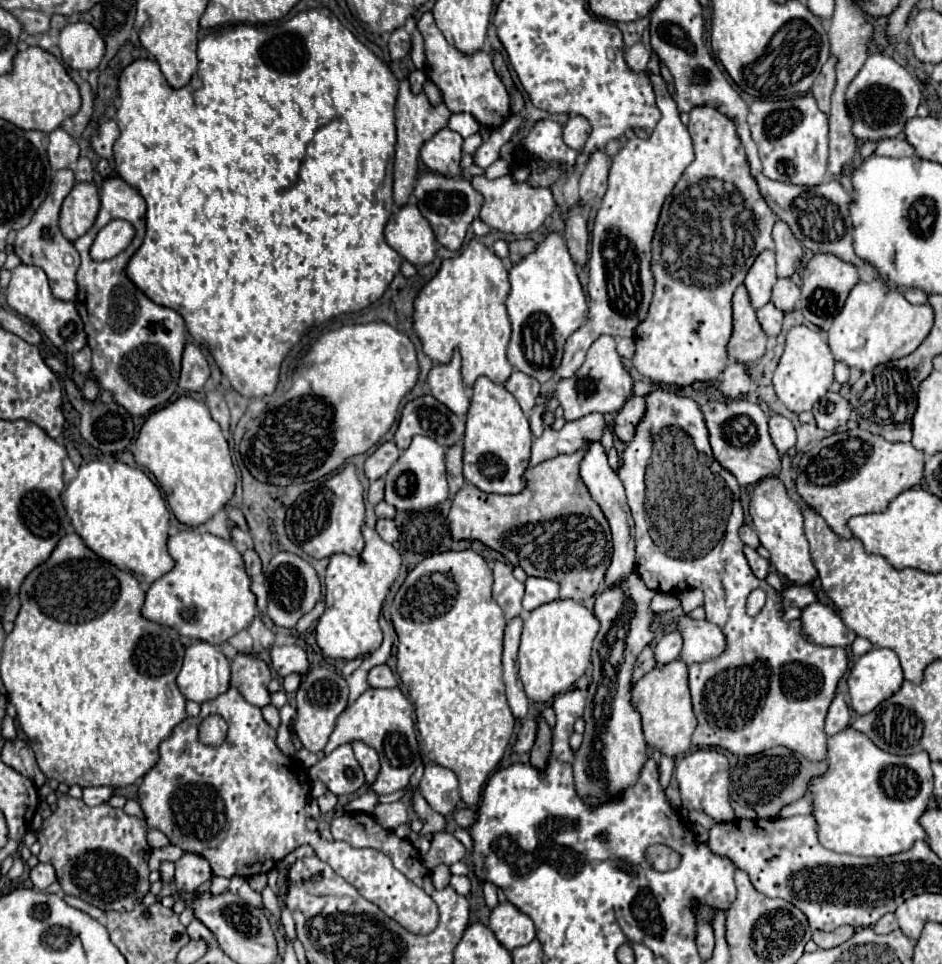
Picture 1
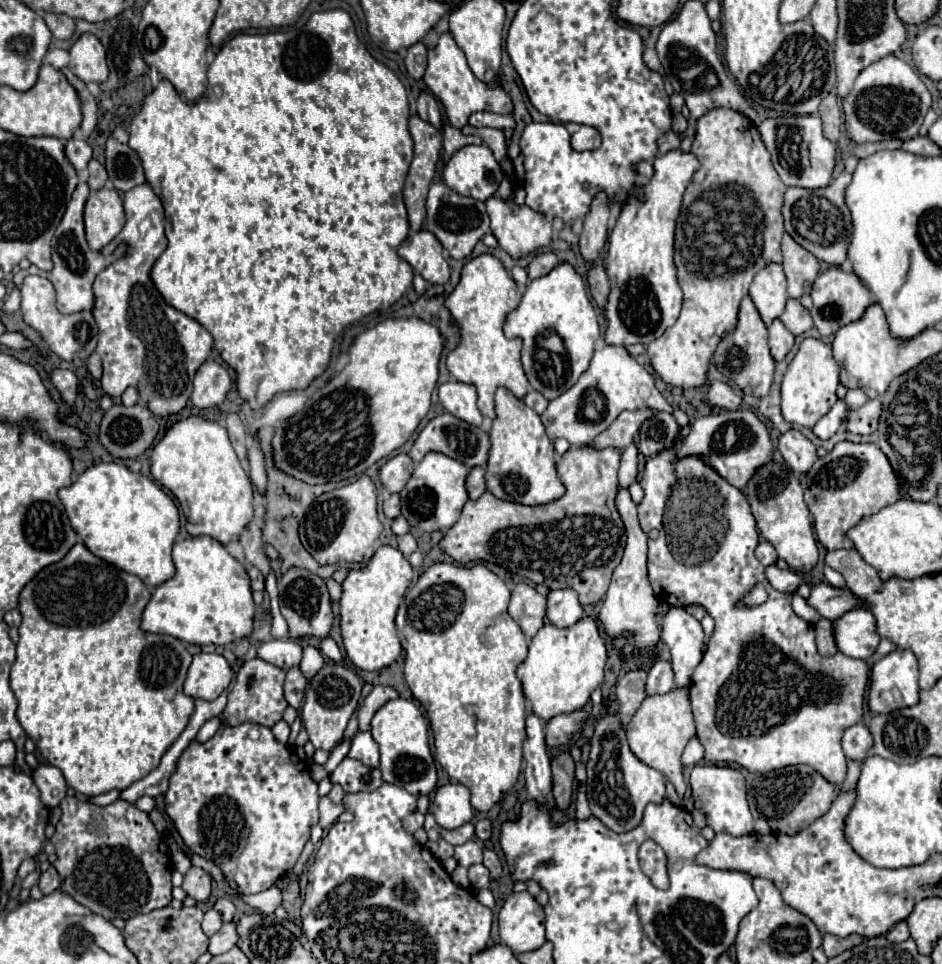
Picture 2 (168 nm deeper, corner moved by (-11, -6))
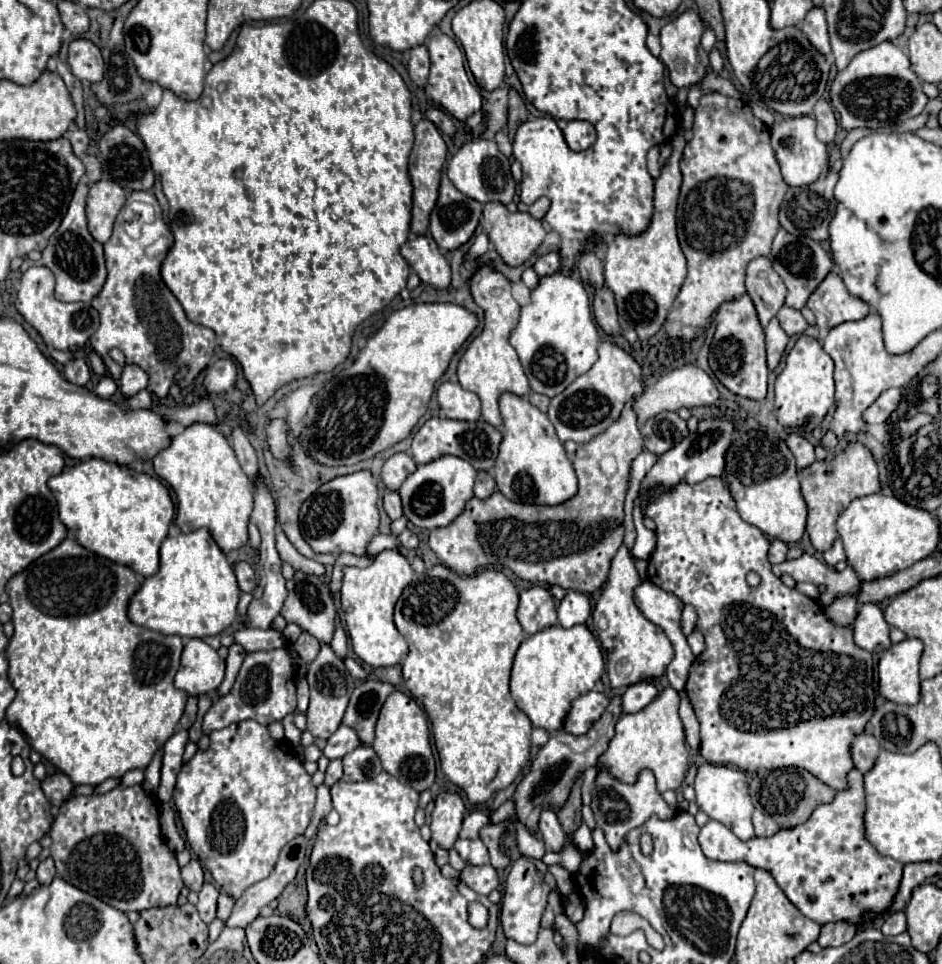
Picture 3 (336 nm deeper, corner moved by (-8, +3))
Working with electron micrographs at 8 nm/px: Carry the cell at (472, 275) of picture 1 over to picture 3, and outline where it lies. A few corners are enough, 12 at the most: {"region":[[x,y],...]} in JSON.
{"region":[[499,270],[469,278],[485,326],[463,352],[459,384],[501,426],[499,394],[531,392],[509,344],[519,304]]}

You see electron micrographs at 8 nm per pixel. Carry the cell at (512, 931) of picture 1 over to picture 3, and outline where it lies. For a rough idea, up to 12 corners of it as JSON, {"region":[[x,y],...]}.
{"region":[[523,856],[501,898],[503,934],[537,940],[551,888]]}

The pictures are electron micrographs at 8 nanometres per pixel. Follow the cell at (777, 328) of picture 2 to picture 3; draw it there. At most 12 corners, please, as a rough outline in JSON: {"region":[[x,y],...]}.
{"region":[[777,318],[765,328],[767,366],[775,370],[785,352],[789,336]]}

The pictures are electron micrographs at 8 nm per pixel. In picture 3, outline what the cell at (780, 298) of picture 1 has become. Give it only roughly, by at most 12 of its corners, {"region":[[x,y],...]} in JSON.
{"region":[[787,306],[777,318],[789,336],[803,334],[809,326],[799,310]]}

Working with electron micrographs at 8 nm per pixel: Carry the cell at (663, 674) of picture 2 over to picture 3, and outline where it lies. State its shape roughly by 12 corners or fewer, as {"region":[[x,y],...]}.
{"region":[[635,682],[623,712],[639,712],[657,696],[655,682]]}

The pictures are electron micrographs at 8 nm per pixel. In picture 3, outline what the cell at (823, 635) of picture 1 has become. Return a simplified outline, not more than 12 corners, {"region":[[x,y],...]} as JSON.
{"region":[[861,604],[851,630],[871,654],[891,646],[889,624],[877,604]]}

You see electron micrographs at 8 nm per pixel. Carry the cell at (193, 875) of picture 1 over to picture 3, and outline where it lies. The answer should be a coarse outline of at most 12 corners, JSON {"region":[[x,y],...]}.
{"region":[[199,860],[181,868],[185,886],[199,892],[203,886],[203,868]]}

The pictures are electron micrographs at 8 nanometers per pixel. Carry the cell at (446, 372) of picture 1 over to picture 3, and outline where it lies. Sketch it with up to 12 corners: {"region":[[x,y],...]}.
{"region":[[441,382],[437,400],[443,418],[471,422],[481,416],[477,394]]}

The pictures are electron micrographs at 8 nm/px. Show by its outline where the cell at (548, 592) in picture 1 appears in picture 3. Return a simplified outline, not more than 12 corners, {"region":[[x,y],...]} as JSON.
{"region":[[567,590],[557,606],[563,628],[585,624],[591,604],[585,594]]}

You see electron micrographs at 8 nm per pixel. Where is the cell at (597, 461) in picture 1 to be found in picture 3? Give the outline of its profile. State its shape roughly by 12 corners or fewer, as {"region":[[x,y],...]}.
{"region":[[623,544],[593,608],[613,688],[657,678],[669,638],[633,602],[643,582]]}

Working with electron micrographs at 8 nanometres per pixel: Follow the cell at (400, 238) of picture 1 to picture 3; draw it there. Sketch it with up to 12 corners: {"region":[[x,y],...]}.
{"region":[[429,236],[401,246],[417,276],[435,288],[451,282],[449,262]]}

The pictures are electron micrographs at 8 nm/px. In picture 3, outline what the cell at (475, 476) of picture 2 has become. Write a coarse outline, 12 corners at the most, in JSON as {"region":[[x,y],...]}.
{"region":[[481,470],[475,496],[487,498],[495,490],[493,474]]}

